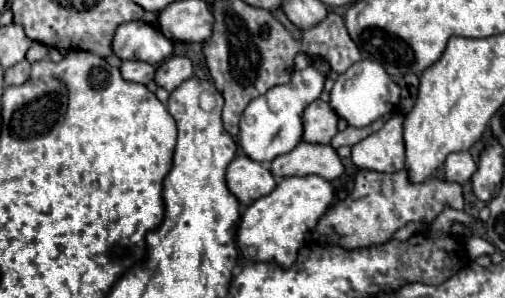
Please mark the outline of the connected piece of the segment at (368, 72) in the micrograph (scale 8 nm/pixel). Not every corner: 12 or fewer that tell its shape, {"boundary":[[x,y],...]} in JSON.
{"boundary":[[377,61],[341,73],[331,107],[351,127],[397,109],[399,85]]}

